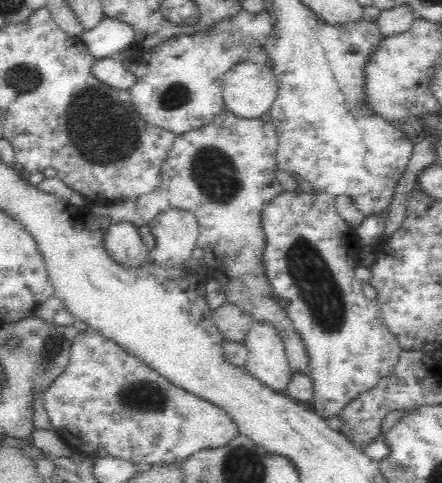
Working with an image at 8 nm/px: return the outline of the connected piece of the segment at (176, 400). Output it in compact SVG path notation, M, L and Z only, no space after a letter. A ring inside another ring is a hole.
M89 327L75 336L69 366L56 378L44 399L54 431L74 450L80 448L95 460L118 457L143 467L176 465L203 448L225 444L238 432L222 408L173 384L154 368Z

